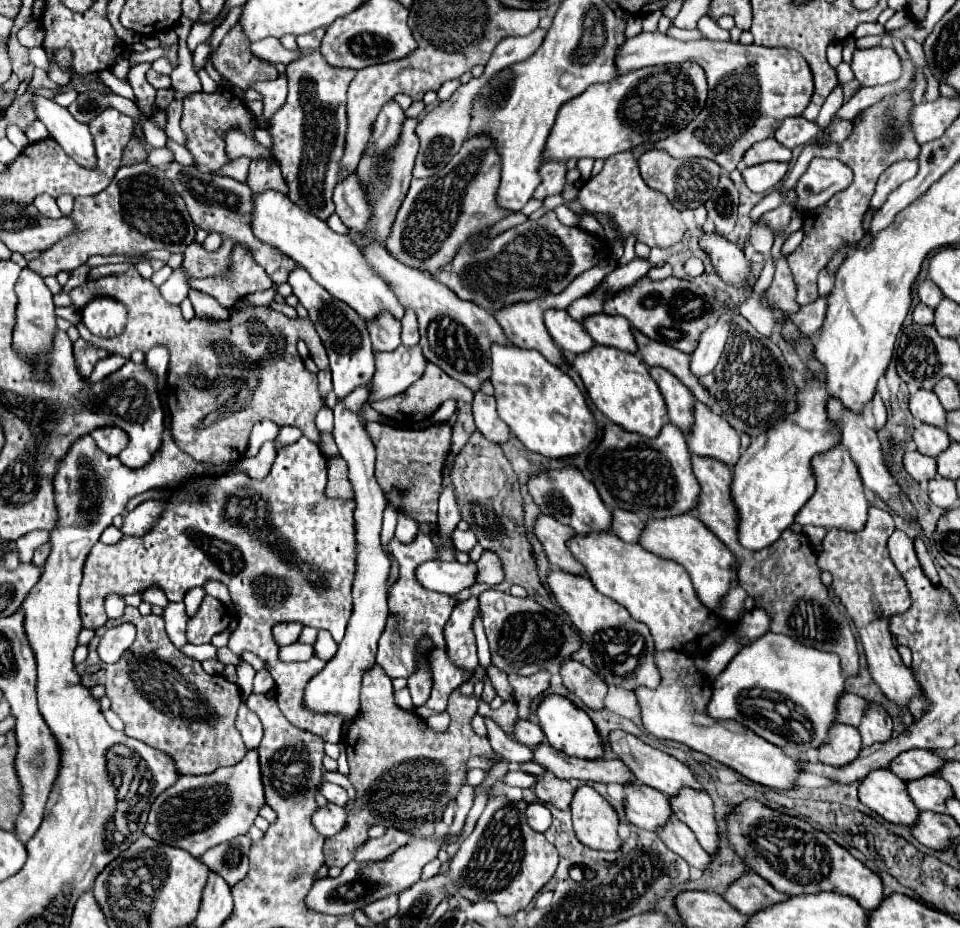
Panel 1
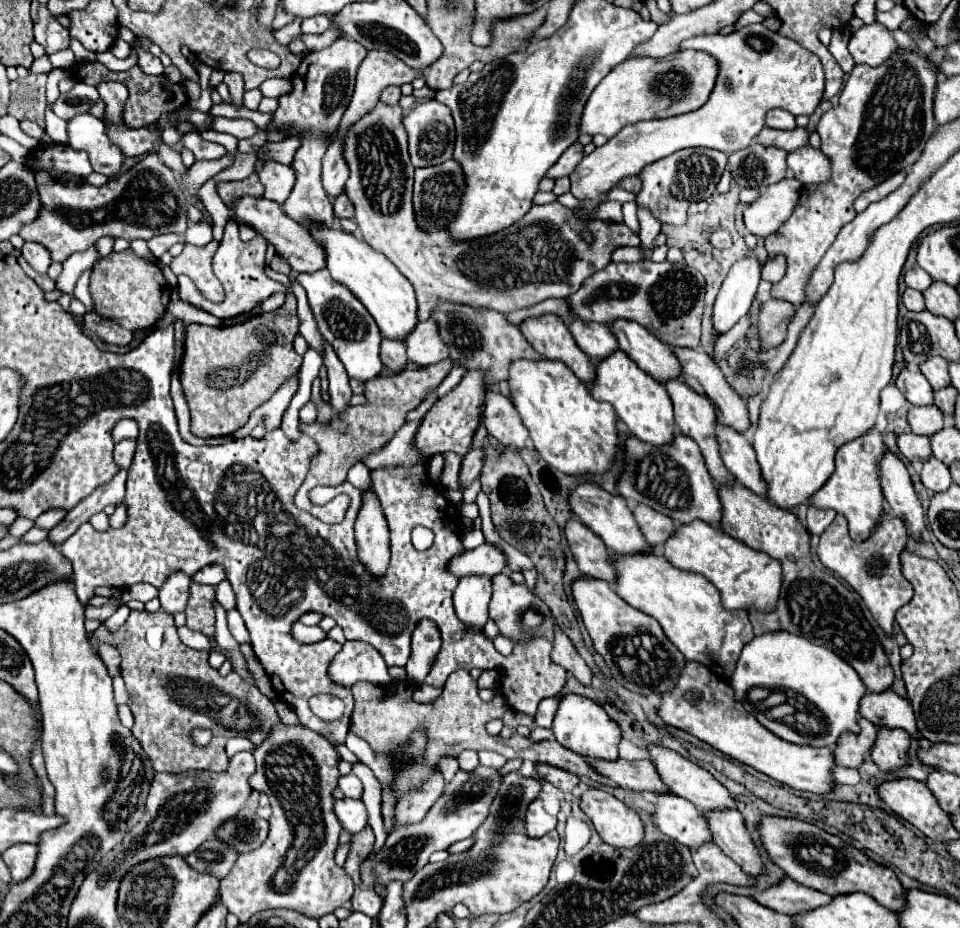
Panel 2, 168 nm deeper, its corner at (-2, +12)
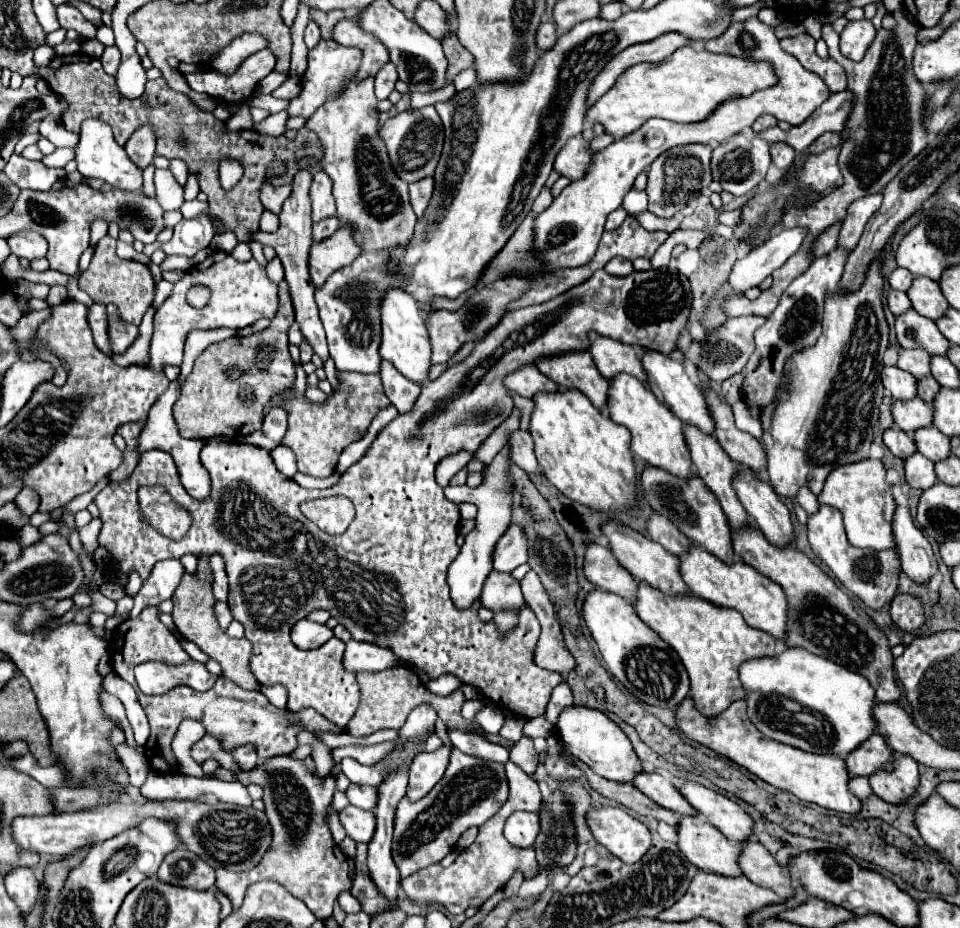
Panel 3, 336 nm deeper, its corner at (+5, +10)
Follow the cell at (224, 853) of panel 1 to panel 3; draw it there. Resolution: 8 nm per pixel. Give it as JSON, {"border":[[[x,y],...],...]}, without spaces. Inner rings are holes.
{"border":[[[178,848],[172,854],[168,854],[156,876],[164,882],[196,890],[214,888],[216,882],[214,868],[208,866],[204,860],[196,858],[196,854],[192,854],[186,848]]]}

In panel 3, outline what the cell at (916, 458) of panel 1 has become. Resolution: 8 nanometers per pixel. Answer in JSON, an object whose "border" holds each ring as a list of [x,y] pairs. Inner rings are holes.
{"border":[[[890,428],[890,430],[884,432],[884,444],[888,446],[888,450],[894,456],[898,456],[902,460],[910,458],[916,452],[916,444],[910,438],[910,434],[906,434],[906,432],[898,430],[898,428]]]}

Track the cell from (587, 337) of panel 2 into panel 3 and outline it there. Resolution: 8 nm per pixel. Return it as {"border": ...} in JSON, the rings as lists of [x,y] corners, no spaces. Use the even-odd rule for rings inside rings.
{"border":[[[596,332],[588,334],[588,352],[592,354],[592,360],[596,364],[596,368],[600,370],[600,374],[608,380],[612,380],[612,376],[616,376],[618,372],[626,372],[636,376],[638,380],[646,380],[644,368],[640,364],[640,358],[634,350],[634,346],[616,342],[612,338],[604,338],[598,336]]]}

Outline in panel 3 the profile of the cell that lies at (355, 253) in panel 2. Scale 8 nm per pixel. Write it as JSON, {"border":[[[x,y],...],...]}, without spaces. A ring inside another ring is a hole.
{"border":[[[388,286],[380,302],[380,322],[382,322],[382,344],[380,356],[390,360],[406,378],[414,382],[424,382],[430,368],[430,340],[424,326],[424,314],[420,312],[416,300],[398,286]]]}

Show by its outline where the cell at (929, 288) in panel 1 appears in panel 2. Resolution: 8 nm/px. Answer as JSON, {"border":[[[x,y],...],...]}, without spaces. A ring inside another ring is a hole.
{"border":[[[913,266],[911,270],[907,270],[905,272],[905,276],[903,276],[903,280],[905,280],[905,284],[909,286],[909,288],[915,288],[915,290],[919,290],[919,292],[923,292],[925,288],[929,288],[931,286],[931,276],[923,270],[923,268],[919,268],[919,266]]]}

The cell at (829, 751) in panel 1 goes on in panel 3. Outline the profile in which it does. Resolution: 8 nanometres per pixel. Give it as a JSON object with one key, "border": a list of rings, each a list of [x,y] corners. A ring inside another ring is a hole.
{"border":[[[872,734],[872,738],[868,738],[864,746],[858,746],[858,750],[852,750],[844,762],[850,776],[870,776],[880,768],[890,770],[892,750],[886,746],[880,734]]]}

